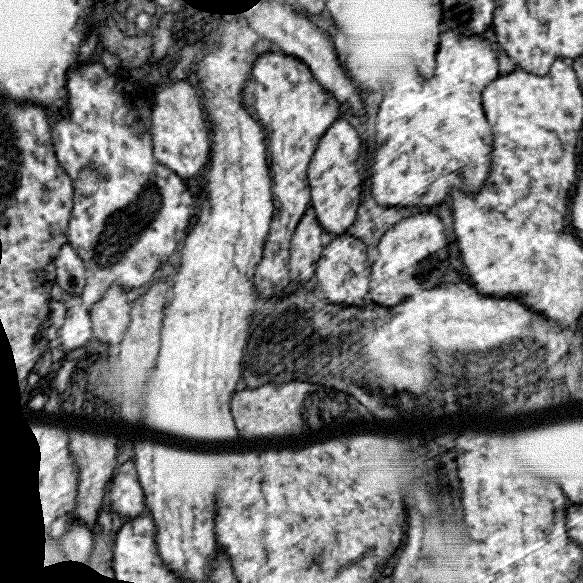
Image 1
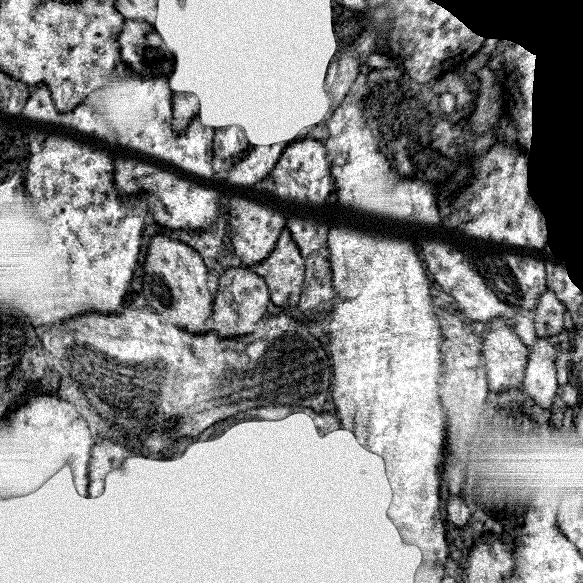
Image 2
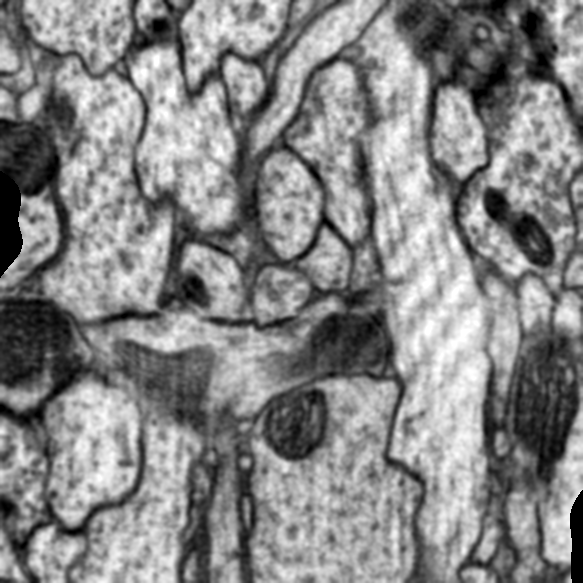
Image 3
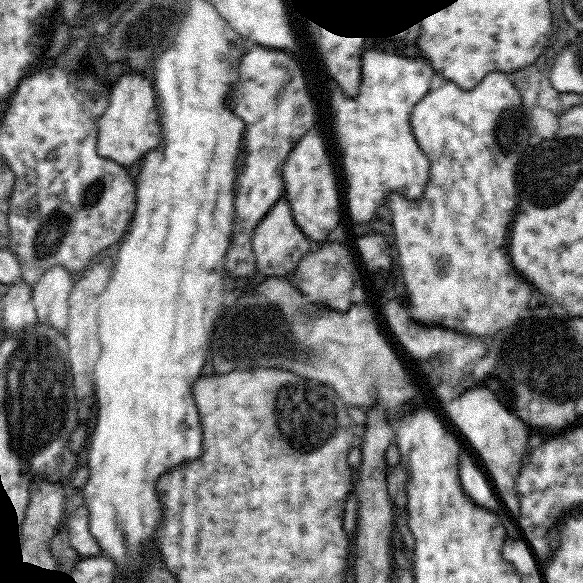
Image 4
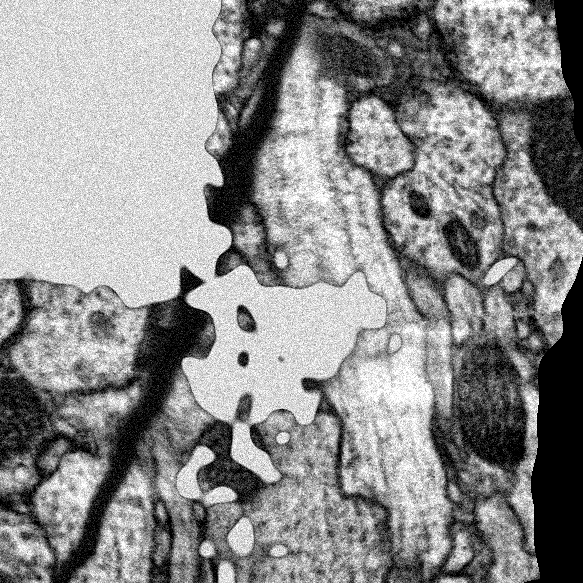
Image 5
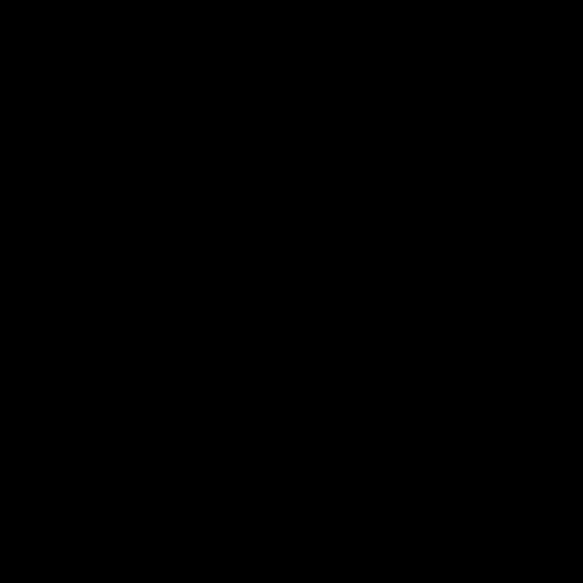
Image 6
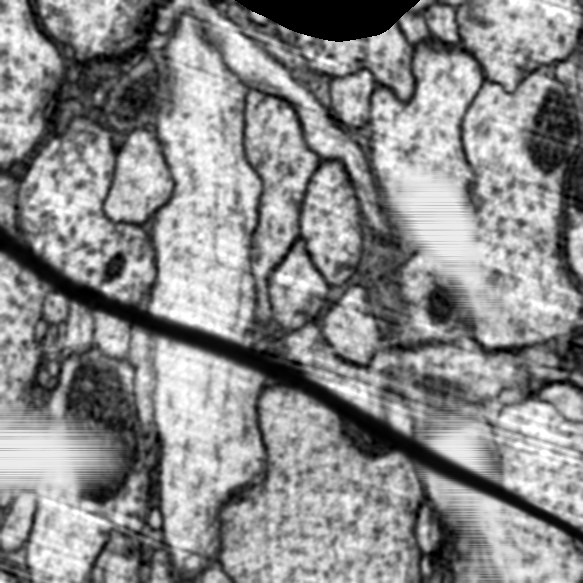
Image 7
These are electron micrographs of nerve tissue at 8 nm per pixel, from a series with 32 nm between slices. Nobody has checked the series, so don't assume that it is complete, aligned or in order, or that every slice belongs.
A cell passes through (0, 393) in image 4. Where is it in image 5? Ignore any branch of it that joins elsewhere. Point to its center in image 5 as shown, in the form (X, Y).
(504, 429)

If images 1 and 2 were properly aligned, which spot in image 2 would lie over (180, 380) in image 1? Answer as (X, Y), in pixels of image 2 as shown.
(402, 413)

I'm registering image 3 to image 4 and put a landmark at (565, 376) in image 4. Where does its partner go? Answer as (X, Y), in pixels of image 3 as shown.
(6, 355)

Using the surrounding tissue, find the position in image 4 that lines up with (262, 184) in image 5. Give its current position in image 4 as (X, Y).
(230, 158)

